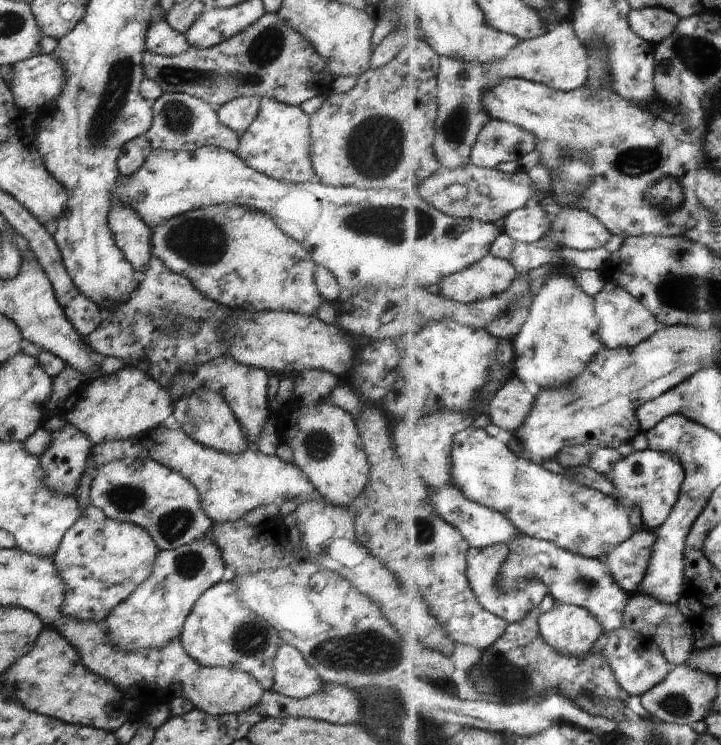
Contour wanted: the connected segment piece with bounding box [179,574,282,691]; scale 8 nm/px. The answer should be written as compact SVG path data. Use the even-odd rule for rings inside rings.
M231 574L208 588L196 600L184 621L179 638L182 648L200 666L242 671L252 676L264 691L272 691L272 664L281 639L281 635L264 618L256 616L256 612L240 602L240 594Z

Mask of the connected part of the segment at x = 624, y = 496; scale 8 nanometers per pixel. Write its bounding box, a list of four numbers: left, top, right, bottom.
[608,448,687,531]

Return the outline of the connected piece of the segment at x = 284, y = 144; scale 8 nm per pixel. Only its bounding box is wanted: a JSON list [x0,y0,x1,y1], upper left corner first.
[236,96,317,184]

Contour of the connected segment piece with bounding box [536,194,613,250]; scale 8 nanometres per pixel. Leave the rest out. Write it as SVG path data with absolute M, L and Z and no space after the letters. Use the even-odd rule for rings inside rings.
M552 194L539 204L554 217L552 232L536 243L540 248L596 250L610 242L612 232L592 212L578 207L564 208Z

